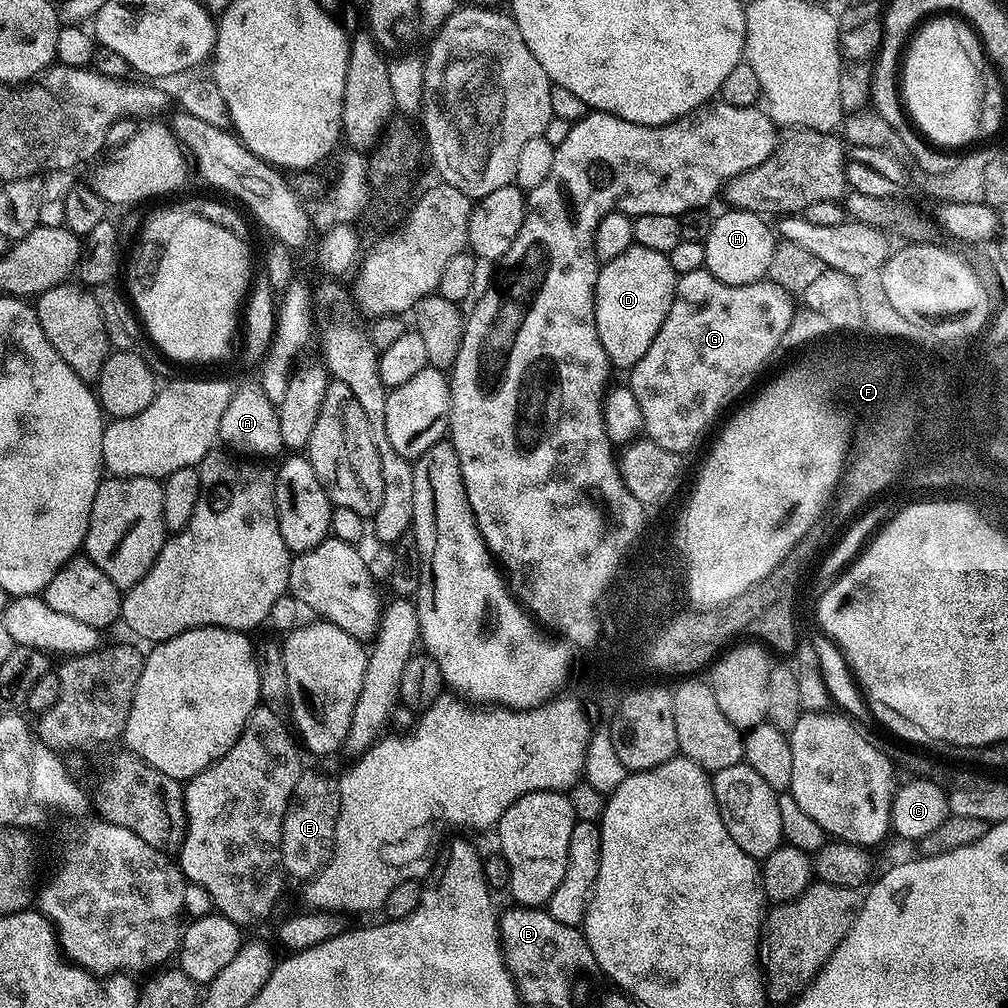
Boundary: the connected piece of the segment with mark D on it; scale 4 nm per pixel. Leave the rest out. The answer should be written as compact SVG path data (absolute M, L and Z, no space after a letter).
M637 243L618 254L618 258L603 261L596 274L596 325L602 350L606 350L613 369L631 370L638 358L650 350L654 334L662 330L662 322L670 314L677 279L665 253L646 250Z

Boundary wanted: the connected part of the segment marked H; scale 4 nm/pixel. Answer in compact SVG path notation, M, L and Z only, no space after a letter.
M724 210L712 221L710 234L704 240L706 262L704 267L718 282L726 282L730 286L746 286L765 279L770 270L770 258L774 258L774 250L778 243L777 233L767 224L765 217L759 212L738 212Z

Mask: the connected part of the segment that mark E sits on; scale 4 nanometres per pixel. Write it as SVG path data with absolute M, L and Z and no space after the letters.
M303 769L283 818L283 834L280 839L280 862L291 879L294 877L306 882L328 864L336 841L340 808L339 781L322 772Z

